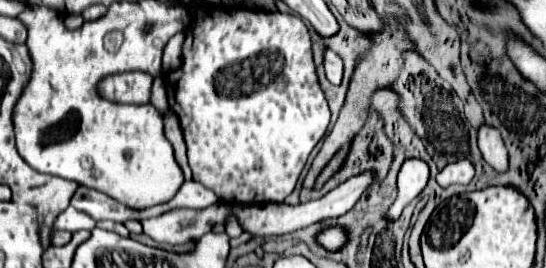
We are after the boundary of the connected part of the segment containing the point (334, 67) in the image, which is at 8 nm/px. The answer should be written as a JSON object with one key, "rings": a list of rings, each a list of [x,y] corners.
{"rings":[[[324,48],[324,70],[326,70],[326,78],[338,86],[342,82],[342,58],[332,52],[330,48]]]}

